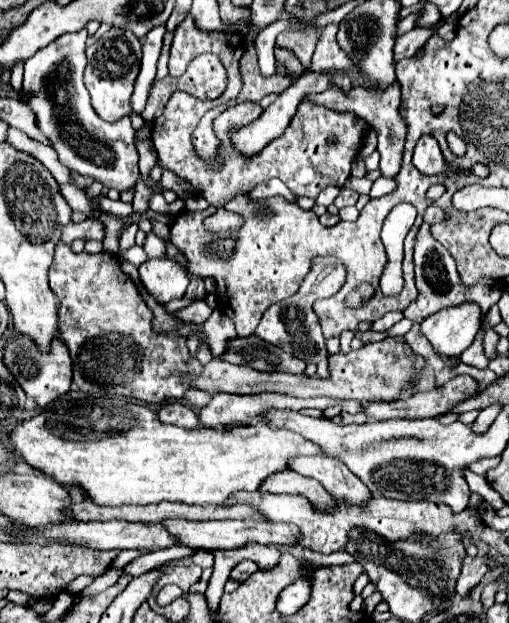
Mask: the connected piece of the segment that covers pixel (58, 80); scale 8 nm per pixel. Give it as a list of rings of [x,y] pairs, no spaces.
[[[86,27],[74,34],[62,34],[58,40],[40,48],[30,60],[26,60],[26,64],[24,64],[24,98],[26,98],[26,104],[36,114],[38,130],[50,140],[52,148],[58,154],[58,160],[76,174],[90,176],[96,182],[106,184],[108,188],[116,188],[118,191],[110,189],[107,196],[112,200],[117,200],[120,197],[119,192],[128,190],[138,180],[138,150],[134,146],[134,128],[130,126],[128,118],[122,122],[122,126],[114,126],[114,124],[102,120],[90,104],[90,94],[82,82],[84,68],[87,65],[84,50],[86,50],[88,38]]]

